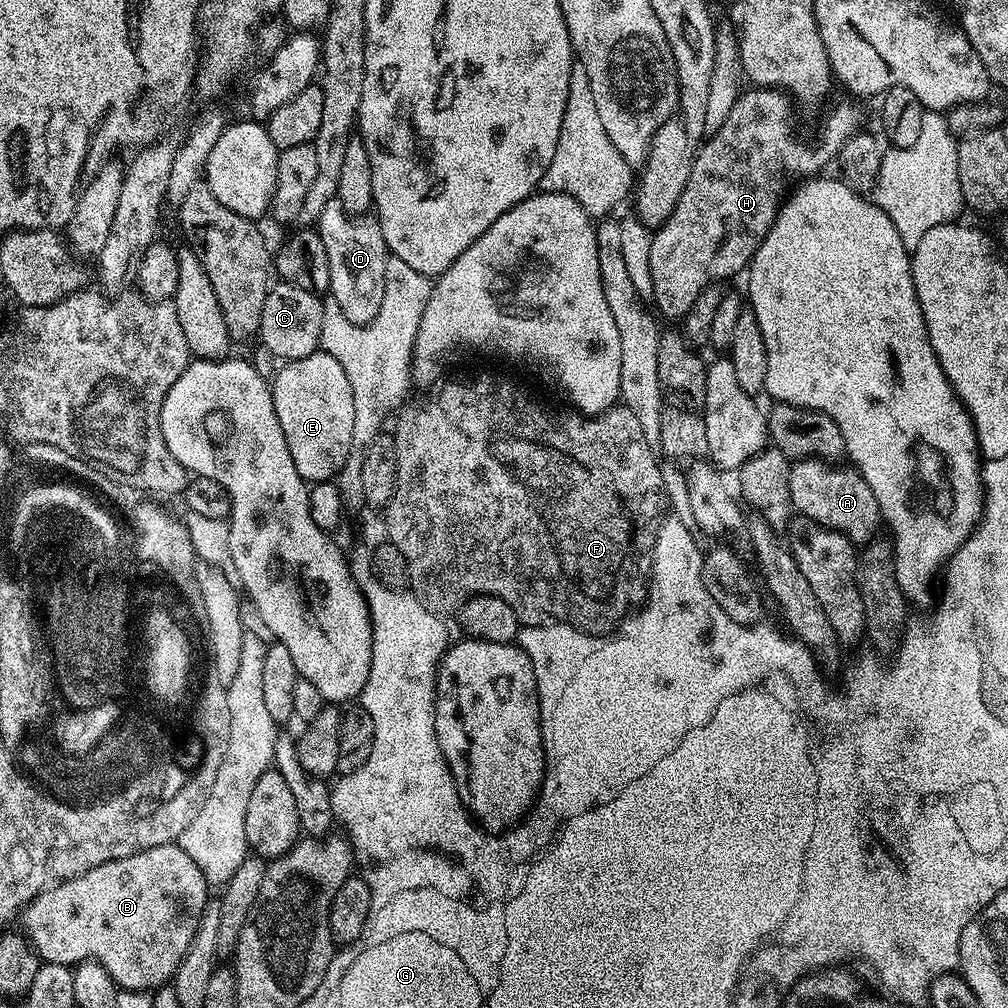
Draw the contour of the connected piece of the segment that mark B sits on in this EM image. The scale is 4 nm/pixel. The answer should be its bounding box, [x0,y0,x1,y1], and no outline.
[22,842,210,992]

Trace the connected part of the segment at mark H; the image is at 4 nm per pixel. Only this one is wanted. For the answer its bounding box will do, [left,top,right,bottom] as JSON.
[650,86,864,321]

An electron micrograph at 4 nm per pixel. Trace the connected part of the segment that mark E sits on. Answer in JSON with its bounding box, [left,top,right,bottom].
[271,351,354,482]

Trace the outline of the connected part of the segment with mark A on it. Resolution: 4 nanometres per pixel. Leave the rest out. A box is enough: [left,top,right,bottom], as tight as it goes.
[790,460,882,546]

